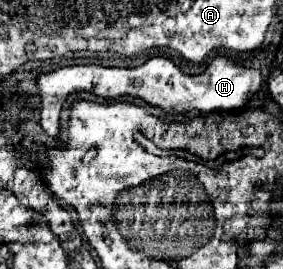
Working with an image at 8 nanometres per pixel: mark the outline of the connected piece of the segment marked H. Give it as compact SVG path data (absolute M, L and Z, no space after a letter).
M152 57L146 63L132 67L132 69L102 67L102 65L70 65L70 67L60 67L56 71L42 73L36 77L36 85L40 91L38 93L40 95L40 125L54 139L58 137L60 107L64 99L68 97L68 93L74 93L74 91L94 91L96 95L104 99L112 99L120 95L134 95L174 113L184 113L192 109L198 109L202 113L212 113L212 111L242 109L248 103L248 99L258 91L260 83L262 79L260 79L258 69L240 67L226 57L216 57L202 75L194 75L194 77L180 71L170 59L164 59L164 57Z

